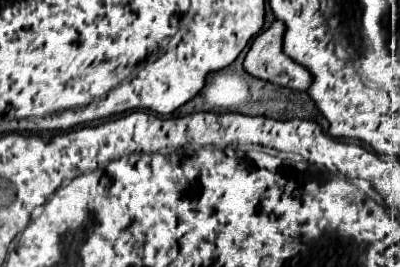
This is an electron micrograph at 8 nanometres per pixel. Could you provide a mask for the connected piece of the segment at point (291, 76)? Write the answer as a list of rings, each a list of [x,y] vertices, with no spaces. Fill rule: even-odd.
[[[273,22],[253,40],[243,62],[245,70],[255,78],[263,78],[279,86],[307,90],[311,84],[311,74],[301,64],[293,62],[287,54],[283,54],[281,40],[283,24]]]

